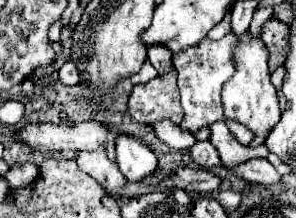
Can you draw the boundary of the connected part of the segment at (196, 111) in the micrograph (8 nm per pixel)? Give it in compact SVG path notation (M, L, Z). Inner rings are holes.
M231 32L227 36L223 36L221 40L205 38L205 42L199 42L199 46L191 46L179 54L173 54L173 62L179 72L177 82L179 82L179 90L181 90L181 106L185 110L185 118L181 122L181 128L195 132L201 126L209 126L209 124L221 120L229 126L229 130L237 138L237 142L247 146L251 142L251 138L255 138L255 134L251 134L251 130L247 130L247 126L227 120L223 114L223 102L221 102L221 88L235 72L235 66L231 62L231 54L233 54L235 44L237 44L237 38Z

